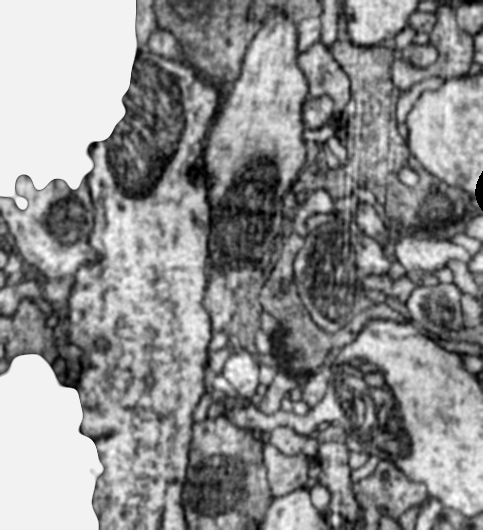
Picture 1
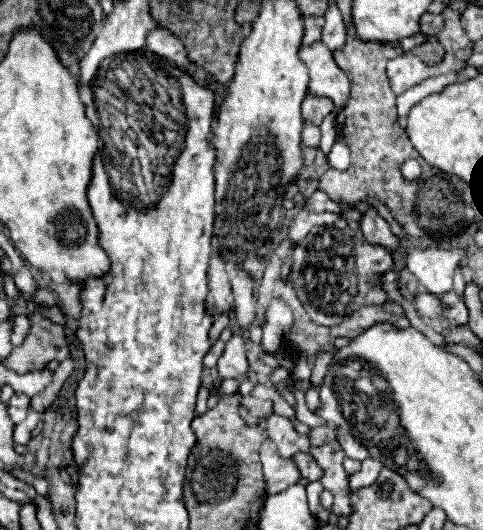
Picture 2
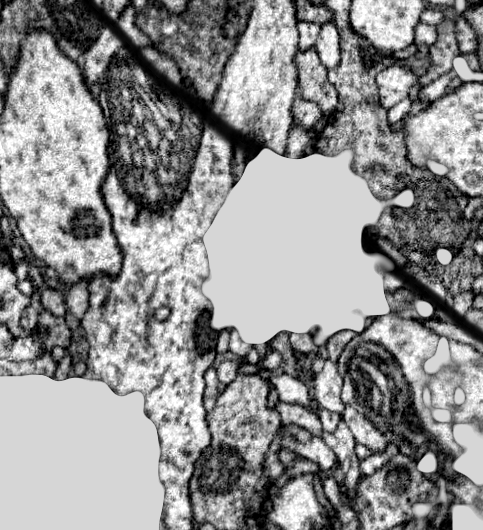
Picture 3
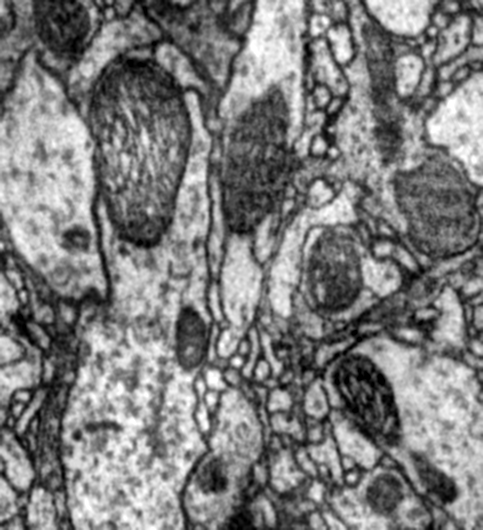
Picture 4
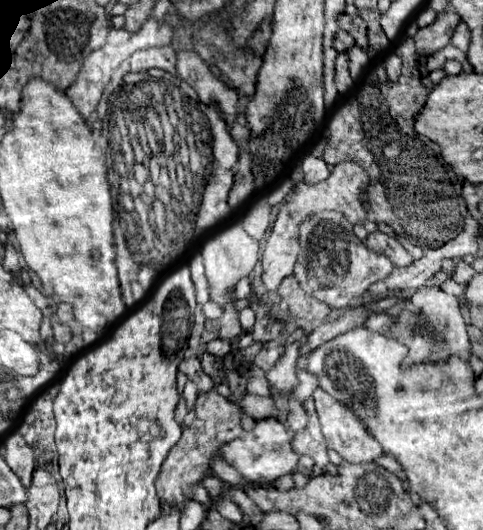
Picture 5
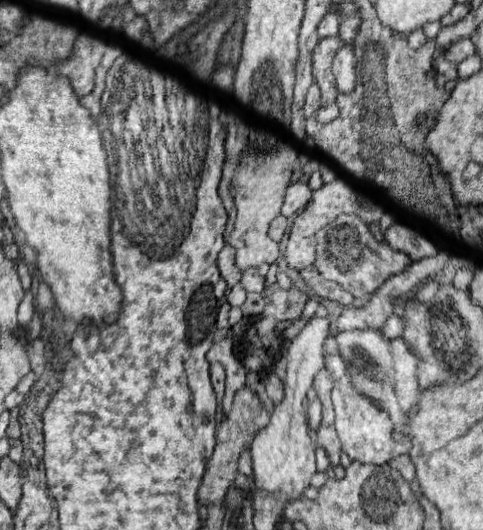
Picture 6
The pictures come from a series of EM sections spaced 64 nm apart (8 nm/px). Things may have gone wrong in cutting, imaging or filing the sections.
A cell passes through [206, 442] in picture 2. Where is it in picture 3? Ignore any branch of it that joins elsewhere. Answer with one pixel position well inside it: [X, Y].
[228, 488]

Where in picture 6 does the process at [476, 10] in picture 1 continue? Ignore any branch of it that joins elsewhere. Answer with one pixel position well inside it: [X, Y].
[482, 37]

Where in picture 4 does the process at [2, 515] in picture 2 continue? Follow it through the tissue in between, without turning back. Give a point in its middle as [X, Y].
[16, 529]

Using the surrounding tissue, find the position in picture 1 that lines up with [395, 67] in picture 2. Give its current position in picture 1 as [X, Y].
[393, 65]

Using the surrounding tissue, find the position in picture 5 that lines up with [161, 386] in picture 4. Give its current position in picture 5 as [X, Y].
[145, 377]

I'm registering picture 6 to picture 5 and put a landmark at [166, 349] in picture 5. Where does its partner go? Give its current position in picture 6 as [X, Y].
[192, 340]

